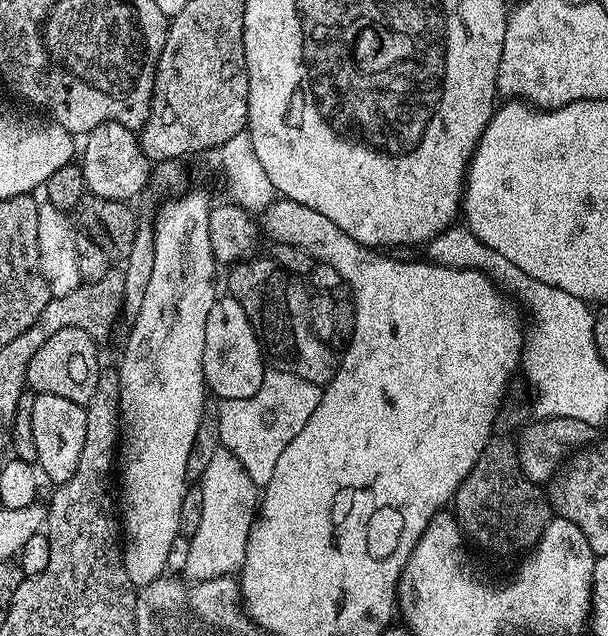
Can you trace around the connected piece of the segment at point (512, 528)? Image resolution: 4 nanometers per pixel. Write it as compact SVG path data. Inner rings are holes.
M493 438L482 450L474 470L462 482L454 497L454 515L469 541L500 556L516 556L536 547L546 526L554 519L545 489L527 480L520 468L520 453L515 439Z

